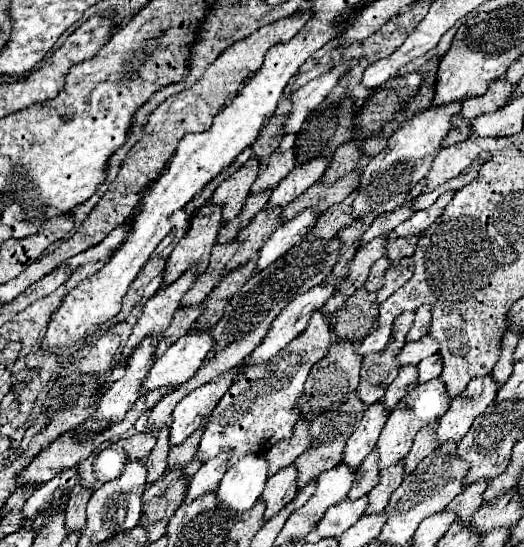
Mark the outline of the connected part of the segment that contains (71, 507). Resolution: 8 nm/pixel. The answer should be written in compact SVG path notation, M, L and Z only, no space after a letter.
M76 485L72 489L72 495L70 495L70 501L68 501L68 507L66 507L66 527L68 531L82 531L84 525L86 525L86 503L88 499L92 497L96 487L82 487L82 485Z

